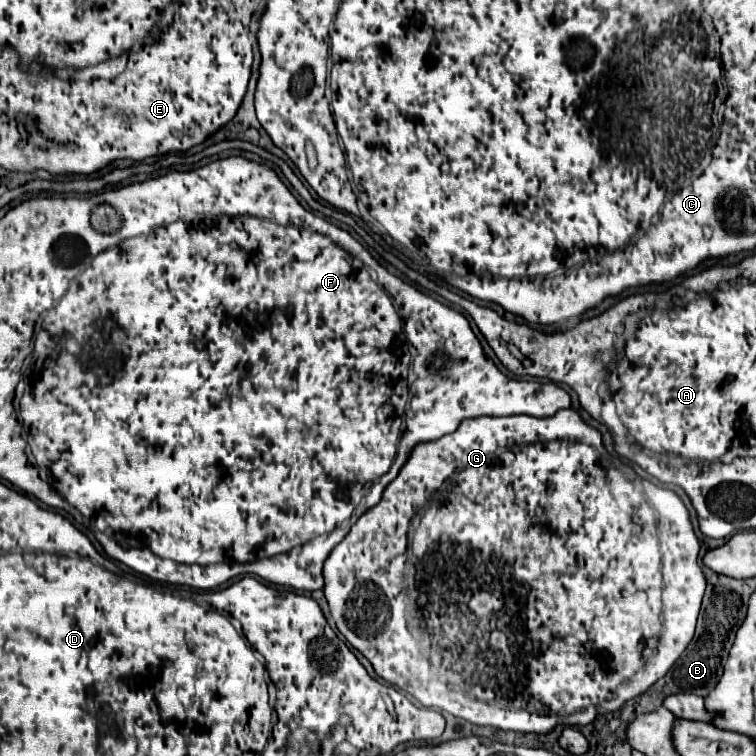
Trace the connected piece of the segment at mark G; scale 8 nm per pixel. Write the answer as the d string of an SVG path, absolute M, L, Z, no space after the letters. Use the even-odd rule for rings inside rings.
M563 409L547 419L531 419L531 415L511 415L511 417L483 415L479 419L463 419L463 423L451 435L443 435L443 439L435 439L431 443L417 443L411 449L411 455L407 463L401 467L399 475L387 485L383 499L375 507L371 507L371 511L365 511L351 527L351 531L345 535L343 543L339 543L335 551L331 551L323 567L323 577L325 577L323 593L329 603L331 617L337 629L343 633L343 637L373 665L375 673L383 681L407 691L423 707L447 711L473 725L481 725L481 727L489 725L495 729L517 731L517 733L545 735L551 733L557 725L569 725L569 727L587 725L599 713L619 711L629 699L645 691L645 687L639 683L641 677L649 677L647 679L647 687L649 687L653 677L657 681L671 669L671 665L687 649L695 633L695 623L699 617L701 599L707 585L703 569L697 561L701 543L693 531L687 507L671 489L653 483L645 483L645 487L647 487L645 489L647 497L643 495L643 479L639 475L631 477L627 471L615 465L613 457L603 447L599 429L585 423L575 409ZM419 507L421 507L421 521L413 533L411 551L407 551L407 571L403 575L405 549L409 539L407 537L409 521L413 515L419 513ZM407 623L411 623L411 629L417 629L417 633L425 633L423 639L429 639L429 647L411 633Z

